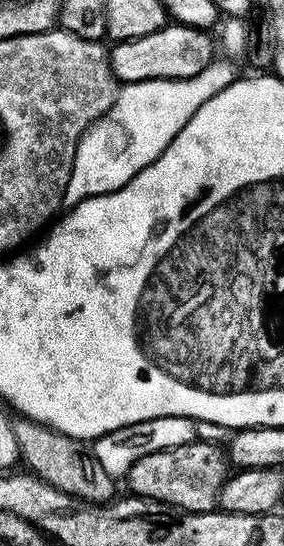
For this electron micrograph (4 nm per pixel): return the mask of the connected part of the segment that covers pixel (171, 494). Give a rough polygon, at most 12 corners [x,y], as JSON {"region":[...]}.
{"region":[[194,441],[147,453],[128,490],[178,511],[214,510],[231,467]]}

